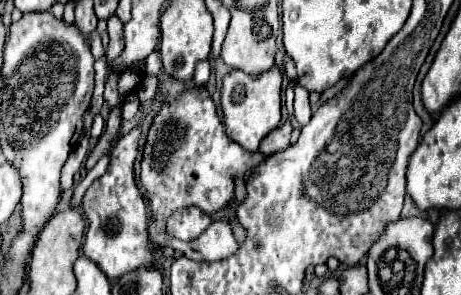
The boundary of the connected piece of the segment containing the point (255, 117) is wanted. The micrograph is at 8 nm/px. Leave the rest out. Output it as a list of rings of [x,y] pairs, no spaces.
[[[273,66],[261,74],[247,74],[243,70],[231,70],[223,78],[221,110],[227,136],[241,144],[245,150],[255,152],[261,140],[279,126],[281,120],[281,70]]]

